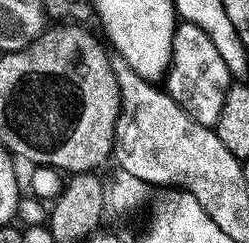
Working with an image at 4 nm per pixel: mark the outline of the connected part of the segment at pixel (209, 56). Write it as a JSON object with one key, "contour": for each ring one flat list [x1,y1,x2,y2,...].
{"contour":[[182,23,174,38,174,60,164,80,166,94,171,95,188,117,200,121,205,127,217,128,231,86,230,70,216,45,212,45,212,37,208,37,204,29,196,29,196,25]]}

